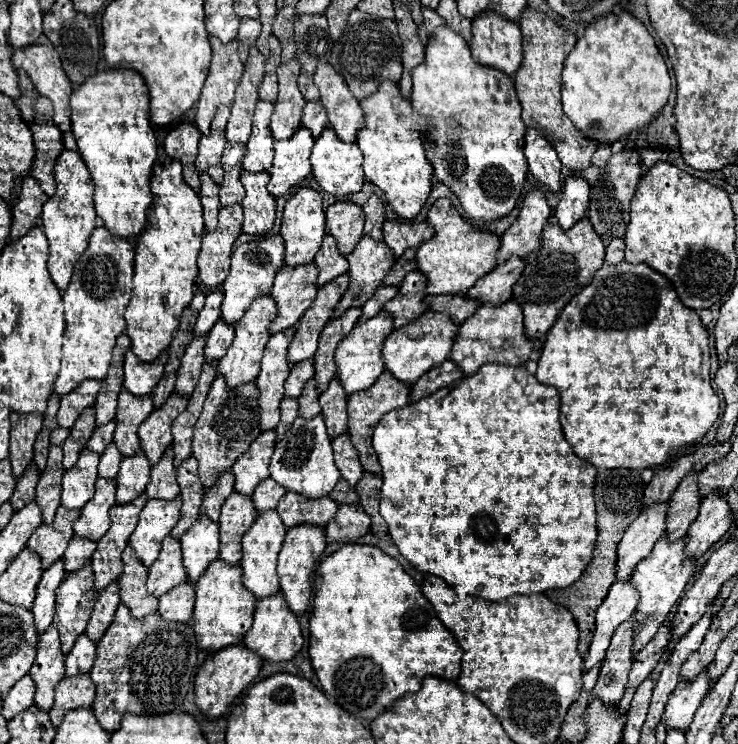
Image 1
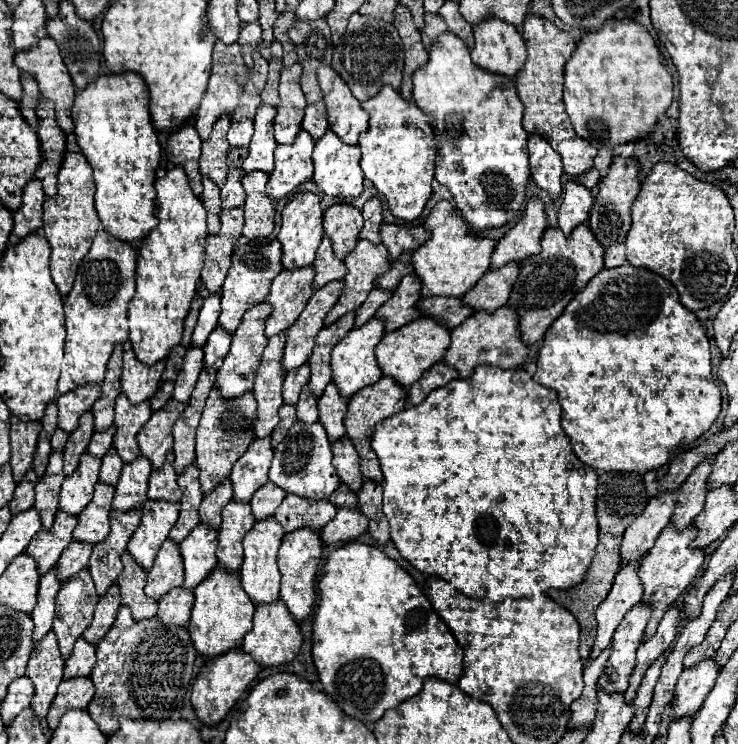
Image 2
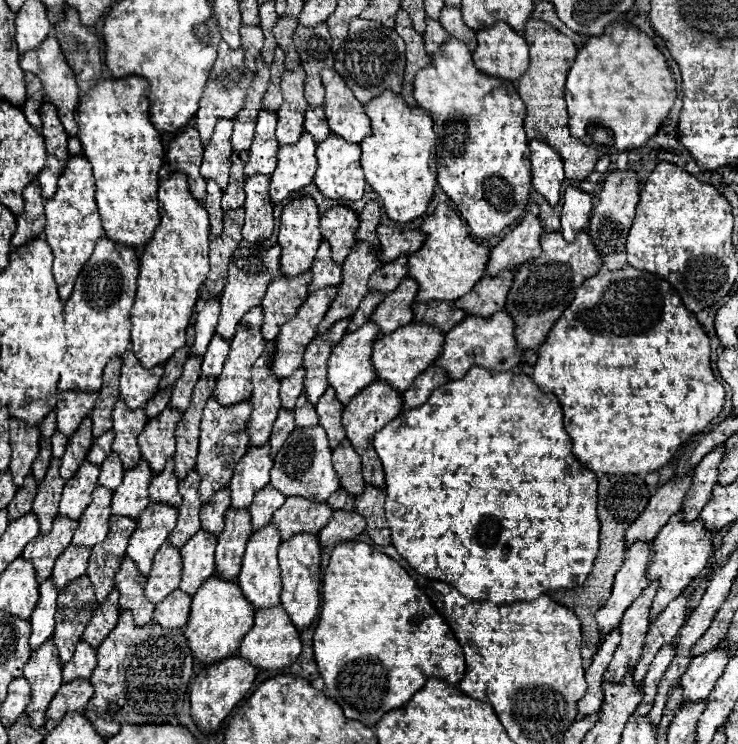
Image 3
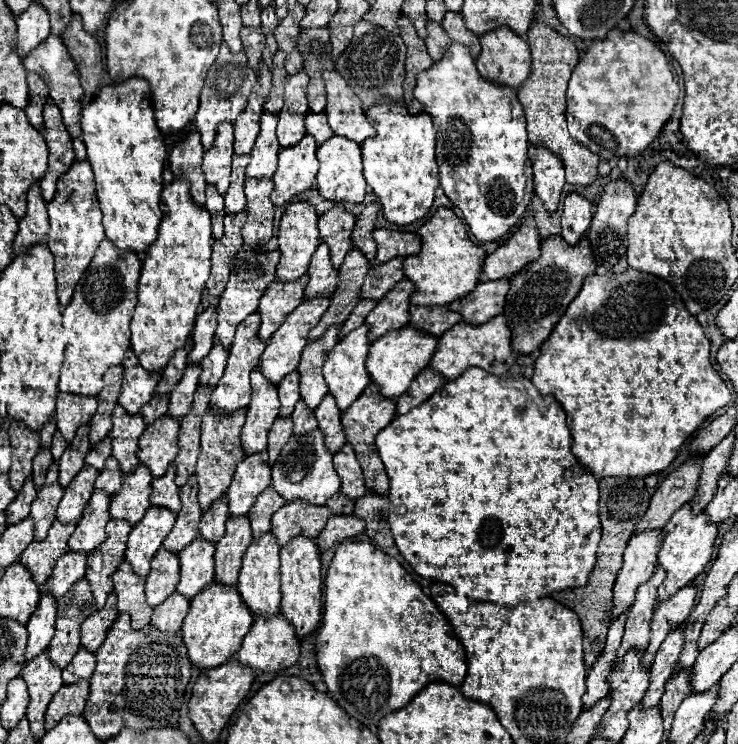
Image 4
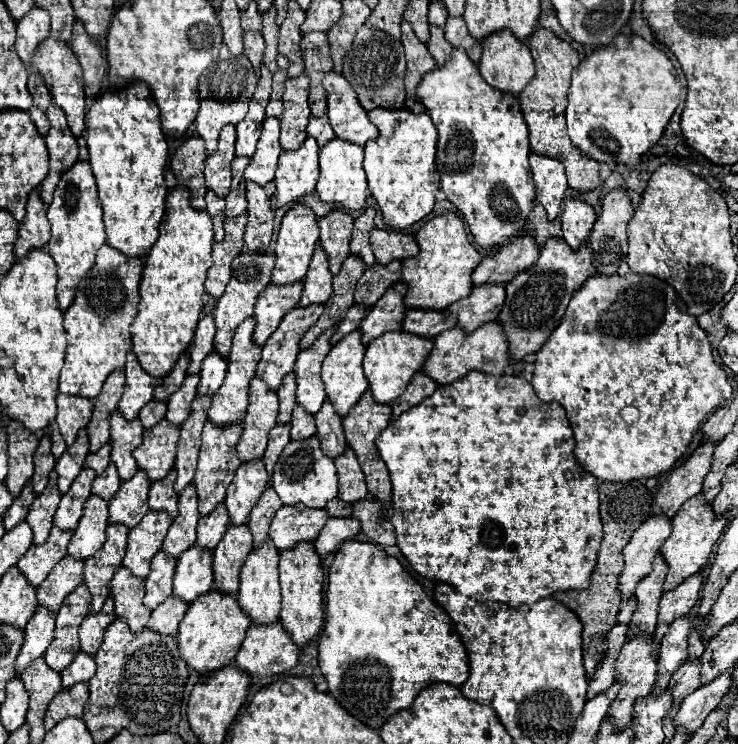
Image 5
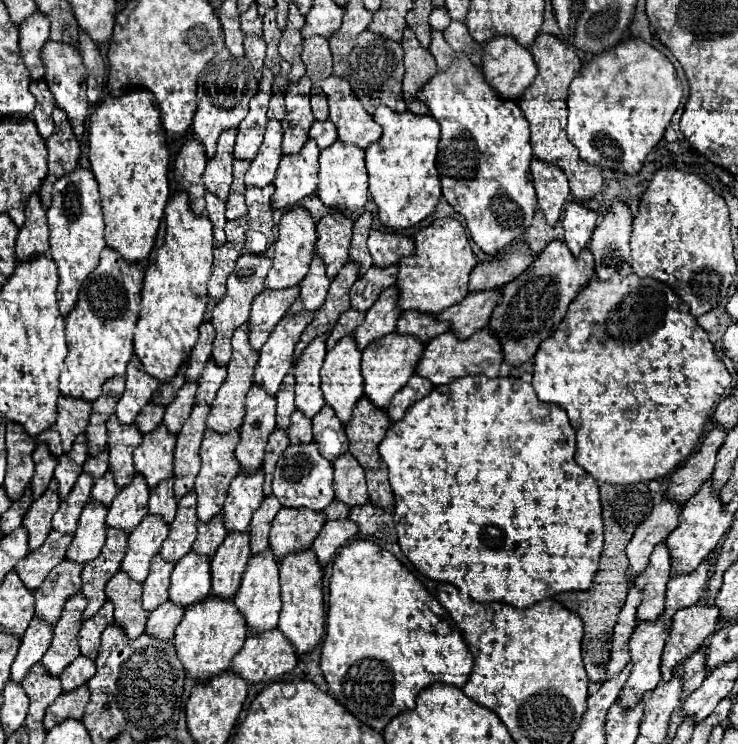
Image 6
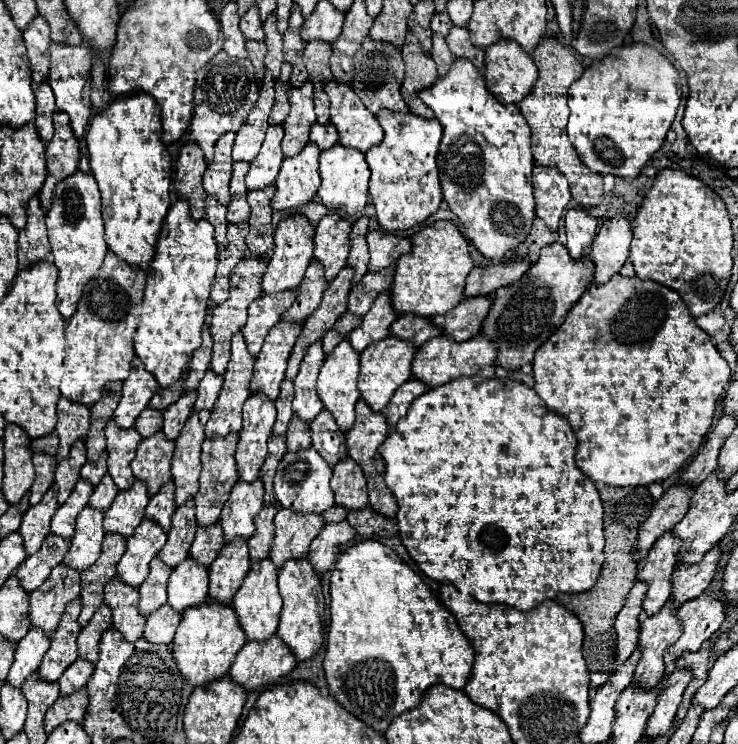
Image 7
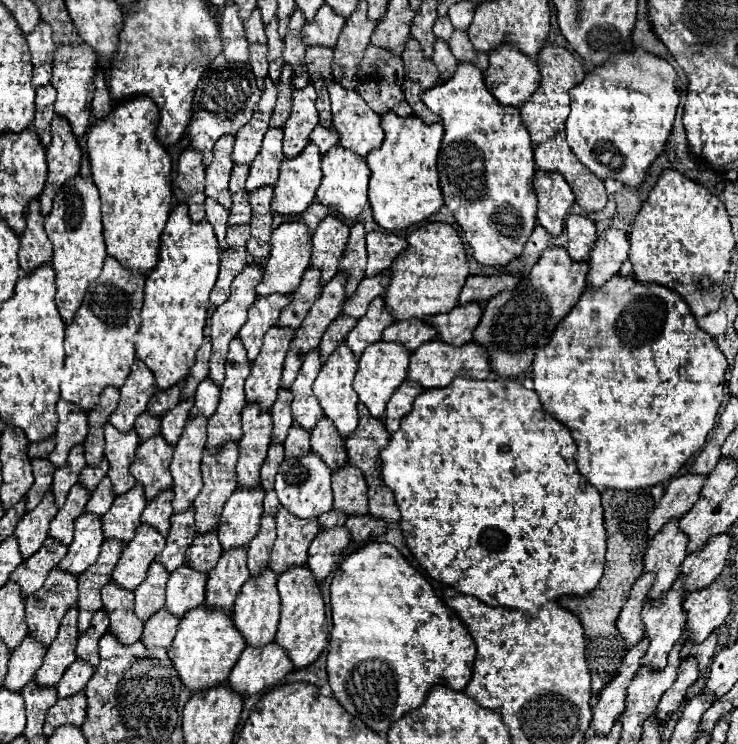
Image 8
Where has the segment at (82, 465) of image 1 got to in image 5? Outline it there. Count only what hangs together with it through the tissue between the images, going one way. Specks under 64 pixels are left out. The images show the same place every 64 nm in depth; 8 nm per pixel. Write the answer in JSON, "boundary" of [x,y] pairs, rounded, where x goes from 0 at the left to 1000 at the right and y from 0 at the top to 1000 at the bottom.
{"boundary":[[[114,629],[108,634],[108,640],[95,653],[95,659],[81,672],[81,680],[79,680],[76,691],[73,691],[73,707],[92,710],[92,712],[100,712],[106,707],[114,675],[125,664],[127,642],[130,642],[130,634],[122,632],[122,629]]]}

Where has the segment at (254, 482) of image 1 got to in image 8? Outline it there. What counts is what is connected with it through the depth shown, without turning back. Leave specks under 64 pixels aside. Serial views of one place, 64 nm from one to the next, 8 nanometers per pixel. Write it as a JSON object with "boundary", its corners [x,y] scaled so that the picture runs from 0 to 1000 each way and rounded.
{"boundary":[[[355,653],[320,656],[306,672],[295,707],[295,723],[304,739],[333,734],[350,718],[352,694],[358,688],[355,672]]]}

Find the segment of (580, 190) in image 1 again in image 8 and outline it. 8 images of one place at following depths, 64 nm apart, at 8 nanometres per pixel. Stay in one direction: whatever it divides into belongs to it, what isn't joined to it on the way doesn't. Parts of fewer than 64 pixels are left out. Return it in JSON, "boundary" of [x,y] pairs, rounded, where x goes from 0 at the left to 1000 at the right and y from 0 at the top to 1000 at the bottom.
{"boundary":[[[772,285],[767,293],[767,317],[770,317],[770,341],[775,349],[797,349],[799,336],[808,325],[808,301],[786,288]]]}

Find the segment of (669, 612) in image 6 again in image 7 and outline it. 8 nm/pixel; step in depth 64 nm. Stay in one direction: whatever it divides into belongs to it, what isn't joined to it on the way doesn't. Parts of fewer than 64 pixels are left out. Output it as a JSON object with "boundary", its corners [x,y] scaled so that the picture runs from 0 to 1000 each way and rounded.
{"boundary":[[[967,734],[946,758],[921,761],[913,766],[911,774],[911,809],[916,817],[930,812],[938,804],[946,804],[962,788],[970,766],[973,753],[978,750],[976,734]]]}

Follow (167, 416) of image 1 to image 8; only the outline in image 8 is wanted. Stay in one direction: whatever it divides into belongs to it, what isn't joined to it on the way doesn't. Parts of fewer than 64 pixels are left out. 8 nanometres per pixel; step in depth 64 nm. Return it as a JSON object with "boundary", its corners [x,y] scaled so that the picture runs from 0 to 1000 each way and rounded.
{"boundary":[[[217,583],[192,594],[184,605],[184,618],[176,624],[176,634],[195,653],[198,669],[206,672],[222,656],[233,653],[228,626],[233,621],[233,599],[220,591]]]}

